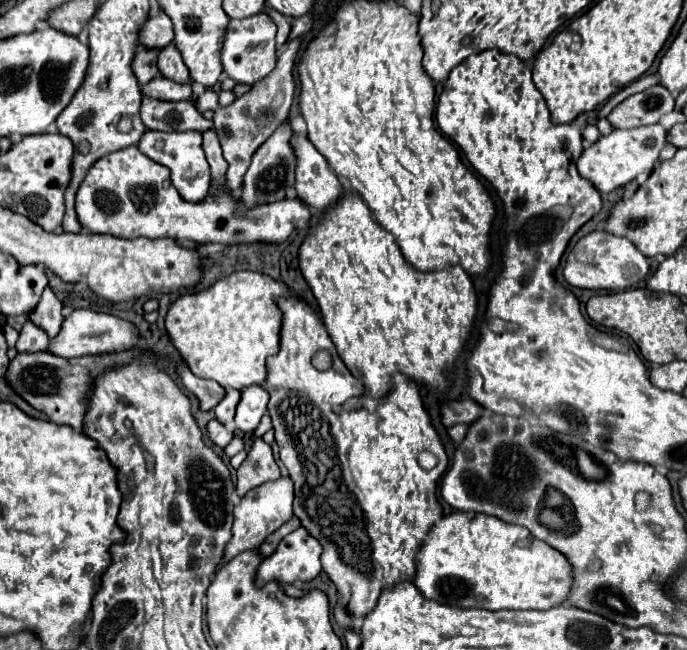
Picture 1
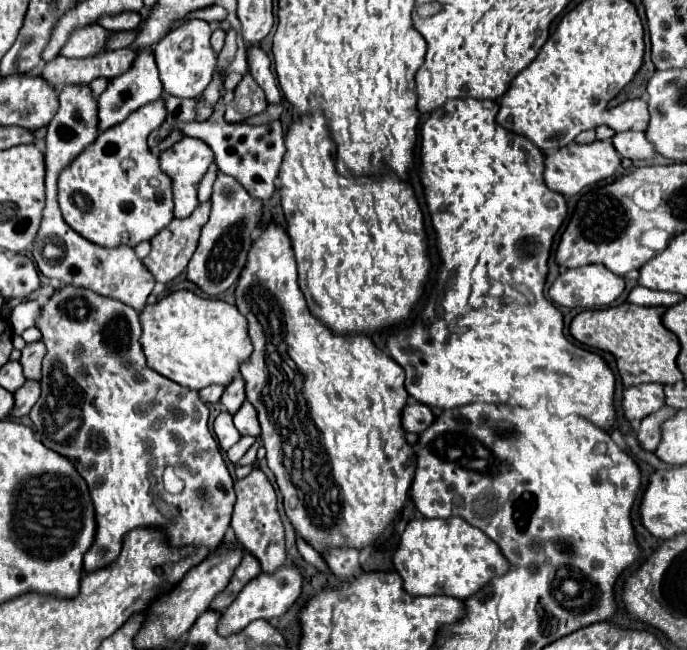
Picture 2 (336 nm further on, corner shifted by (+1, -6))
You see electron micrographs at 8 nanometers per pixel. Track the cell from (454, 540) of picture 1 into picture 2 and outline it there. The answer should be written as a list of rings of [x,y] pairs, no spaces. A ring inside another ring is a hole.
[[[458,516],[446,520],[410,520],[400,536],[392,562],[404,580],[404,590],[410,596],[444,594],[460,600],[472,598],[492,578],[504,576],[510,570],[510,562],[502,550],[482,530],[470,526]]]

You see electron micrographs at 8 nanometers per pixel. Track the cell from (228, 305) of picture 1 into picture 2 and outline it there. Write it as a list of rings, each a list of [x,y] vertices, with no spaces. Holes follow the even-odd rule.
[[[190,290],[172,292],[156,304],[144,306],[140,324],[140,344],[148,366],[192,390],[202,390],[212,384],[228,386],[240,374],[240,364],[244,364],[252,352],[248,322],[238,308],[224,300],[200,298]]]

